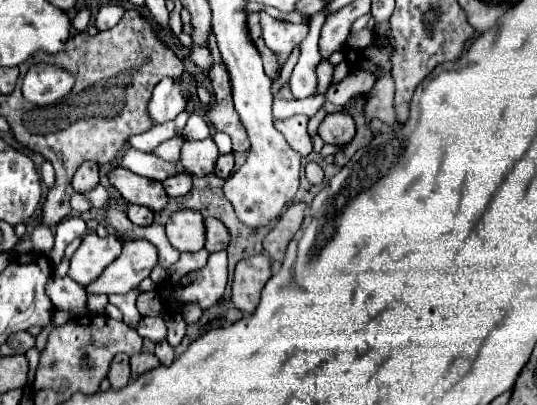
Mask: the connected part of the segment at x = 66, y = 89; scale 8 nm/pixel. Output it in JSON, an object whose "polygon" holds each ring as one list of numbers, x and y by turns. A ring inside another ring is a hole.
{"polygon":[[36,63,28,69,22,93,33,105,45,107,54,105,58,99,66,97,74,87,74,75,48,63]]}

